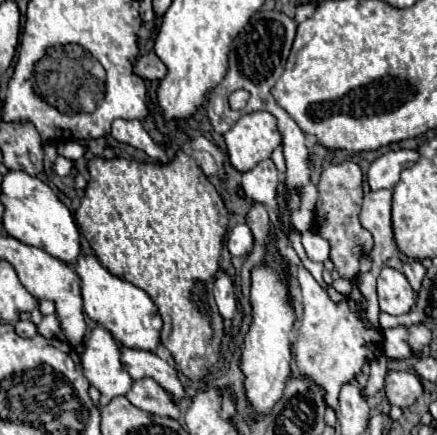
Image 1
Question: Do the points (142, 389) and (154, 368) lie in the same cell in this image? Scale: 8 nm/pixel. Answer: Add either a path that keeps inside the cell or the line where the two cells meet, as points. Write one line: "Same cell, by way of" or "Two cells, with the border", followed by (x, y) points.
Two cells, with the border (134, 381), (152, 378), (159, 386), (163, 387), (163, 390), (167, 391), (171, 400), (179, 405)

